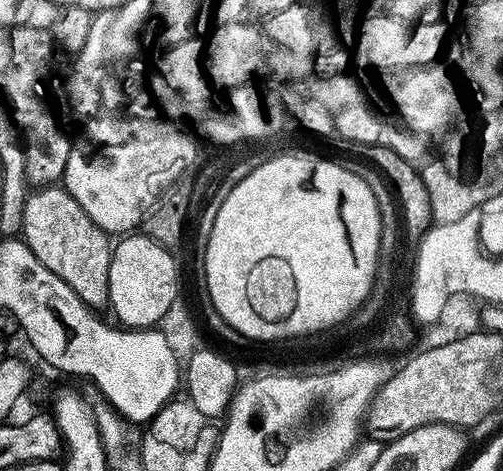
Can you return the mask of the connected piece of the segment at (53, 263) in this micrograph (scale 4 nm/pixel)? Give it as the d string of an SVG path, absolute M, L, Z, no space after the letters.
M48 185L28 194L21 216L21 238L29 249L33 249L37 261L41 261L45 269L57 273L57 277L61 277L61 281L65 281L65 285L69 285L69 289L73 289L88 307L100 309L108 306L107 278L112 240L108 232L99 228L77 201L73 201L66 187Z

